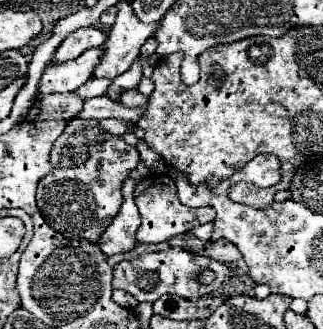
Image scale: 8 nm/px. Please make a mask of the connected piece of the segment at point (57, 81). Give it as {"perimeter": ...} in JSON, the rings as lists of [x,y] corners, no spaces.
{"perimeter":[[[102,47],[88,49],[80,57],[64,63],[48,63],[40,83],[38,93],[68,93],[76,91],[80,85],[84,85],[92,77],[92,69],[96,61],[100,59]]]}

